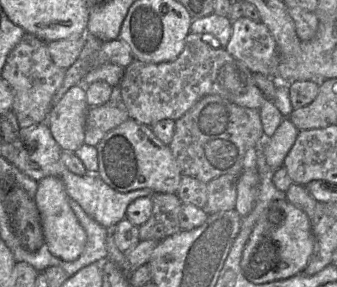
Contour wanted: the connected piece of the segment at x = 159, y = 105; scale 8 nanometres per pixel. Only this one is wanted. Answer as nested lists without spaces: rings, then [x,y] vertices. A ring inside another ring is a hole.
[[[189,32],[185,38],[184,49],[174,61],[146,63],[134,60],[125,68],[118,88],[121,91],[122,104],[129,117],[149,127],[163,119],[176,121],[207,95],[219,95],[236,105],[257,110],[266,99],[254,82],[253,72],[244,63],[231,56],[212,35],[200,35],[193,32]]]

